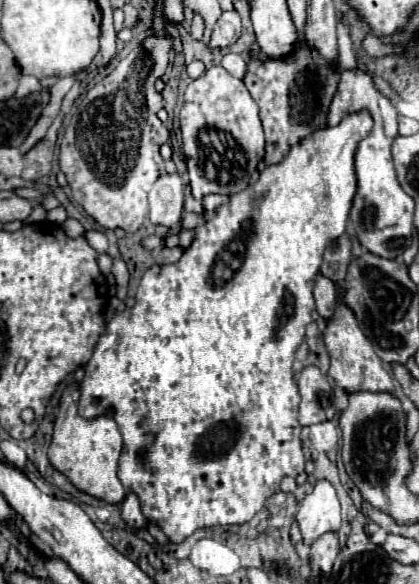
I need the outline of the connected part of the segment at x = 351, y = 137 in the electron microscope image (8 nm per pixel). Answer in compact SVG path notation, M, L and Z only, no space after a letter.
M362 109L358 113L346 115L334 127L324 127L324 129L310 133L308 137L300 139L294 147L290 147L290 151L280 163L268 165L260 173L256 183L248 185L244 191L236 195L230 195L230 201L216 207L214 211L204 211L202 213L204 223L194 229L194 239L190 247L184 249L180 261L174 265L152 265L142 275L142 281L136 293L136 305L132 309L114 313L114 317L108 321L106 333L100 337L94 349L92 359L84 367L78 413L84 419L96 419L104 413L110 413L114 417L124 439L118 477L128 491L138 495L144 517L150 523L156 523L166 533L170 543L182 543L196 529L202 529L202 527L248 523L264 507L266 499L276 493L280 481L286 475L298 477L304 471L306 459L304 459L302 443L300 443L302 427L296 419L300 395L298 395L298 385L294 383L294 377L292 377L292 361L294 361L294 353L298 345L304 339L306 325L312 321L312 309L314 309L312 289L314 289L314 279L318 275L318 269L322 265L322 253L328 243L336 241L346 231L352 199L356 195L354 155L356 155L358 143L370 135L372 125L374 125L374 119L370 117L366 109Z

